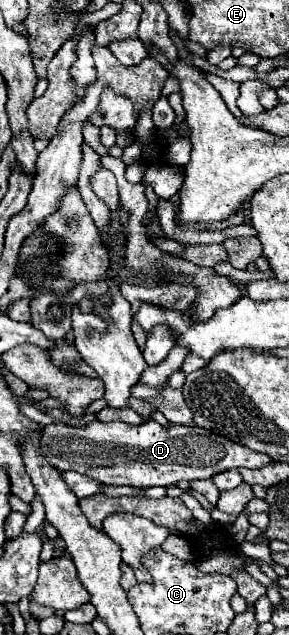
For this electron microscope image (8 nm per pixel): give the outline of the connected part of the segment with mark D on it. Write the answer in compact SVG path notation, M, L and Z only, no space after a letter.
M149 419L141 425L127 425L121 421L103 423L93 421L87 427L75 429L63 423L49 425L43 429L41 449L59 471L77 471L91 475L105 485L131 485L131 487L155 487L155 485L177 485L179 481L211 479L217 473L229 469L259 469L273 459L265 453L257 453L241 443L227 437L215 435L213 431L197 425L169 425L161 427Z

